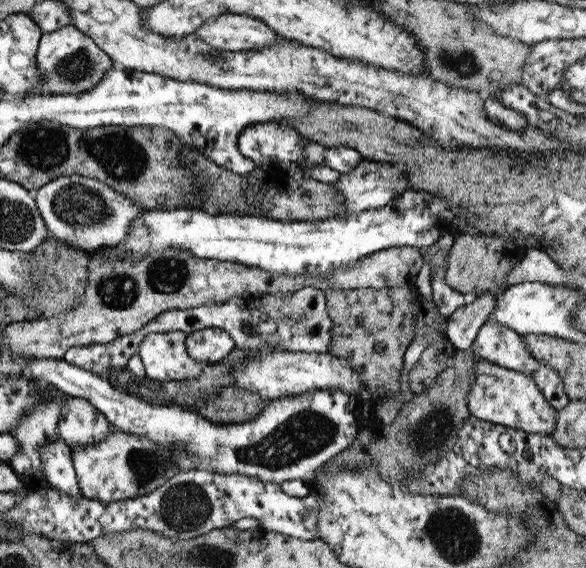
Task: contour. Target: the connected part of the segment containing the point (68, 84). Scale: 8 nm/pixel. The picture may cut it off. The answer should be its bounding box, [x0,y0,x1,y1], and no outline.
[35,25,117,95]

